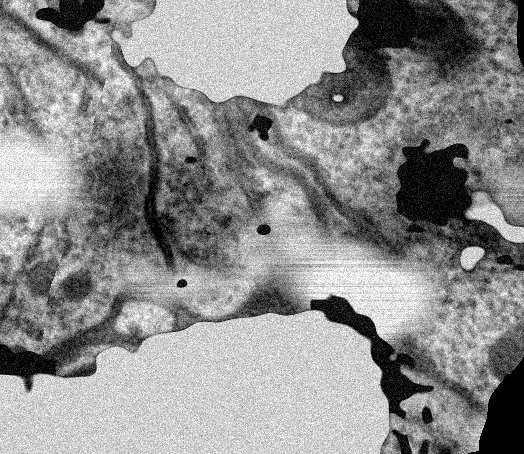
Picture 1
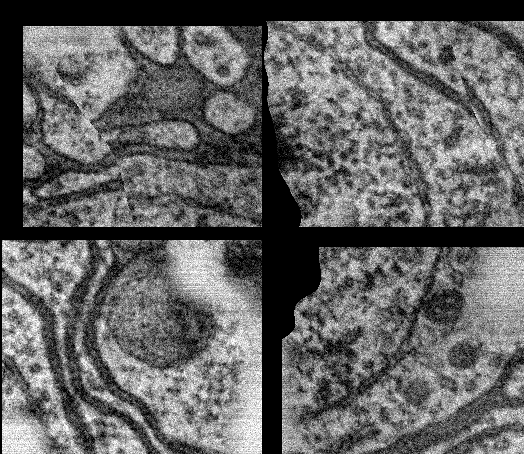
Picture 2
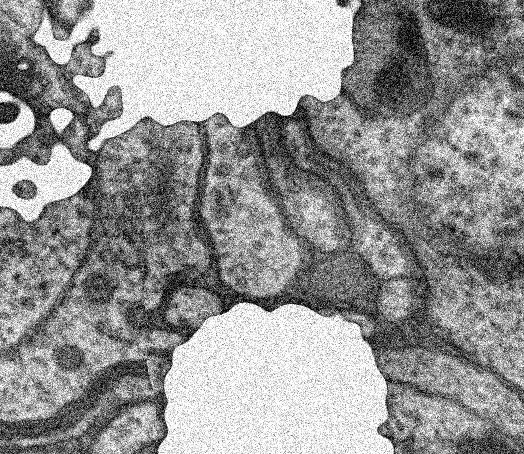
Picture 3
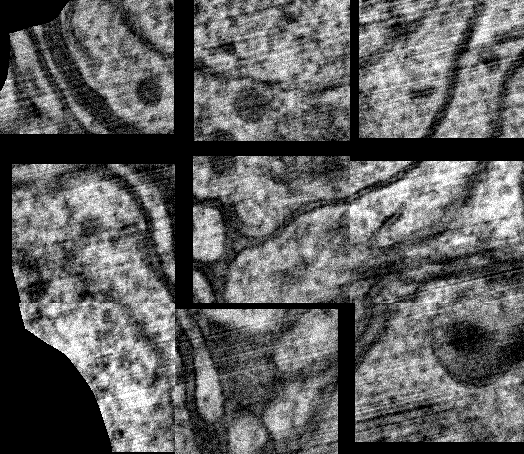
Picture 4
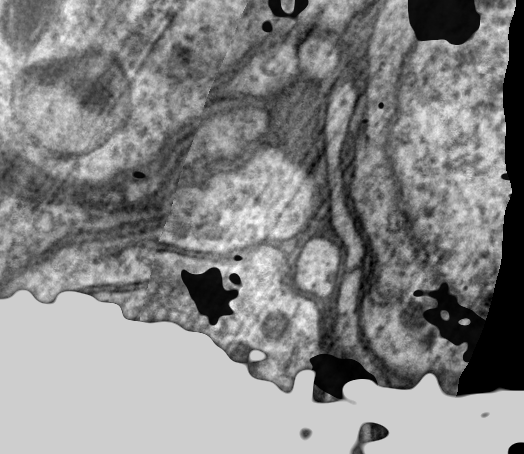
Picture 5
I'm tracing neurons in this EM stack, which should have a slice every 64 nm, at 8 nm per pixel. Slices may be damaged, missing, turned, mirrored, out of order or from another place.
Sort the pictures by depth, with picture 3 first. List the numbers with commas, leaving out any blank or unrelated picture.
3, 5, 4, 1, 2

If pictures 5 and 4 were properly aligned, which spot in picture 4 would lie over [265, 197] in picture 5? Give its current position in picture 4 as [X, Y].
[278, 280]

